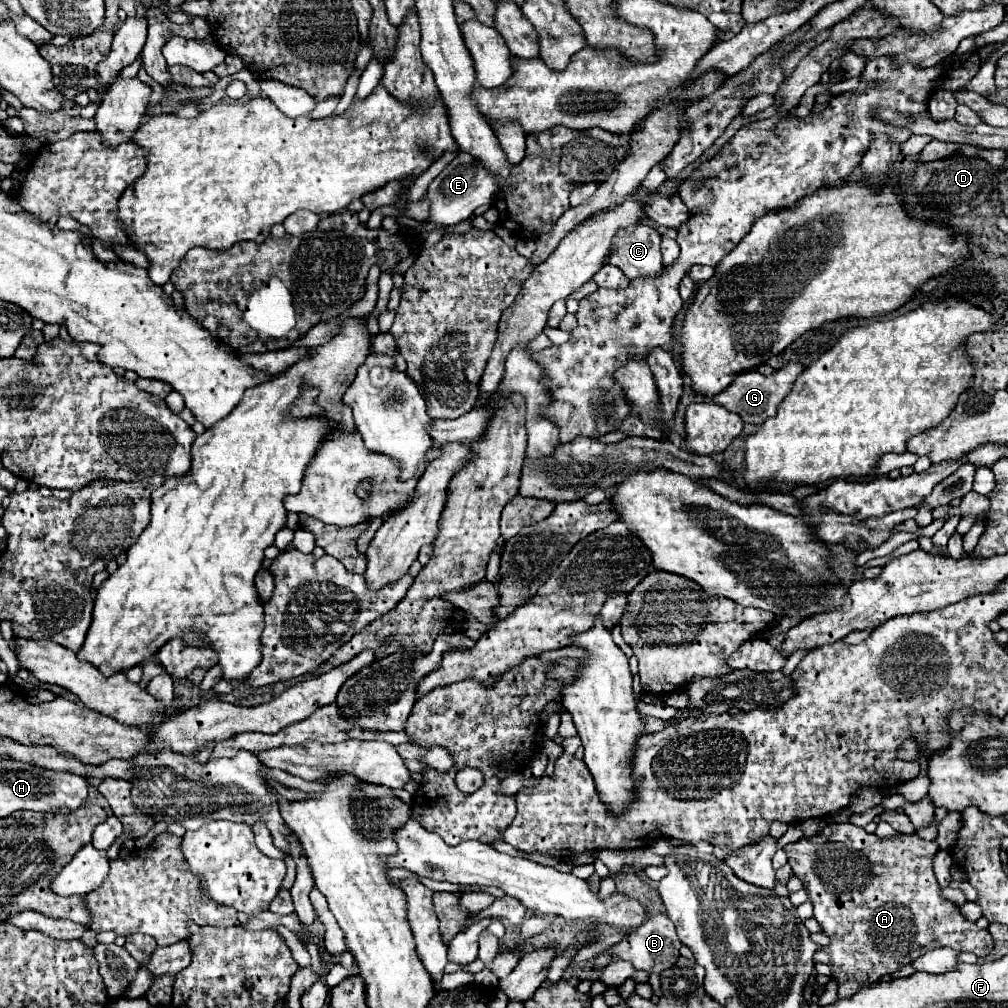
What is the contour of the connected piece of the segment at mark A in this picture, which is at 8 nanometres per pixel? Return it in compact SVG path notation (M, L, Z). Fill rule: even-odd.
M826 824L812 838L800 838L786 844L784 852L788 854L792 874L802 878L804 888L808 890L814 904L814 918L830 938L828 946L816 950L814 962L826 962L832 968L832 978L838 982L838 998L852 996L862 986L880 982L882 976L900 970L910 964L910 960L940 946L974 952L976 956L988 956L992 952L990 932L980 930L974 922L962 918L960 908L940 896L940 886L932 868L932 860L938 852L936 842L922 840L916 834L878 838L854 824ZM906 940L910 942L910 950L904 954Z

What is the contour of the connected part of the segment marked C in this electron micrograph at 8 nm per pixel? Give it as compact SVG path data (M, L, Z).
M646 224L620 234L622 236L614 240L614 250L606 262L618 266L628 280L662 276L664 264L660 254L660 234Z

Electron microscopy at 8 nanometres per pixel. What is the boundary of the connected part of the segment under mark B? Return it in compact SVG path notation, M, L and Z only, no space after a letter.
M660 912L652 918L648 918L642 926L638 926L636 930L628 932L620 942L612 944L610 948L606 948L604 952L612 956L612 960L626 960L630 962L636 970L644 970L644 972L650 972L650 974L660 974L662 970L674 966L680 958L680 948L682 948L682 942L678 940L676 936L676 926L674 922L670 922L670 918Z

